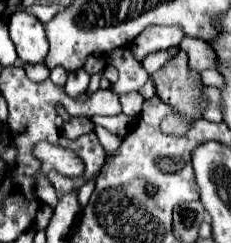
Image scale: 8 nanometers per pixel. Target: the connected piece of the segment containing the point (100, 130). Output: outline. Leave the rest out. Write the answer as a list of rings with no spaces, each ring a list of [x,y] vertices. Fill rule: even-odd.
[[[95,124],[95,128],[93,128],[93,132],[97,134],[97,138],[99,138],[99,142],[105,146],[105,150],[107,150],[107,154],[115,154],[117,152],[117,148],[119,148],[119,144],[121,144],[121,140],[115,136],[115,134],[111,134],[109,130],[105,130],[103,126],[99,126],[99,124]]]

